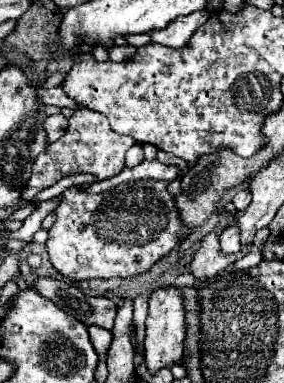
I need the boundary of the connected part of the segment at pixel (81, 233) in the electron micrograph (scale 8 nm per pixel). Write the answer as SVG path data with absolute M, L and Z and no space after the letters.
M130 180L100 194L86 194L76 186L70 186L62 192L62 202L56 208L56 222L48 232L46 248L52 266L66 278L128 278L150 270L152 264L156 264L162 256L170 254L178 246L180 234L188 234L188 230L182 226L178 210L174 206L174 198L166 192L166 182L162 180Z

